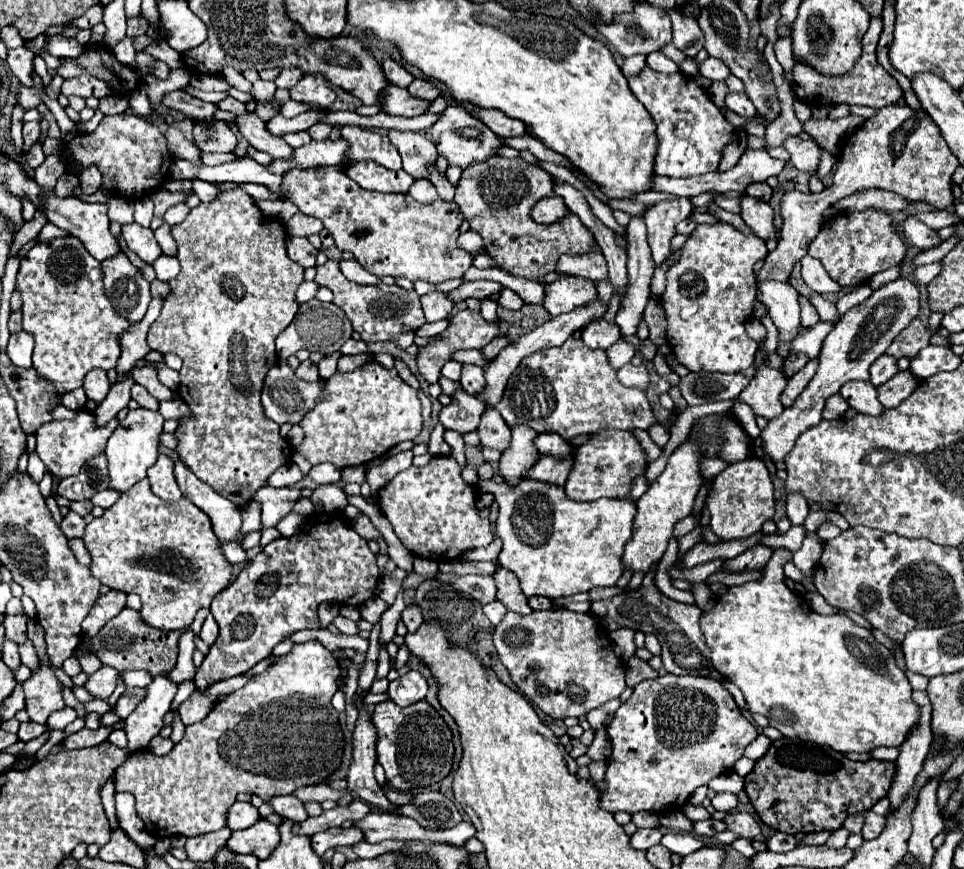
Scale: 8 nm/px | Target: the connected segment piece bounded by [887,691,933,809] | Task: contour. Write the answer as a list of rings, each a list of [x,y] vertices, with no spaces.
[[[913,691],[913,701],[919,705],[919,723],[901,745],[901,753],[897,759],[895,783],[891,785],[891,789],[887,793],[887,797],[891,801],[891,809],[899,807],[905,793],[909,793],[919,769],[923,767],[923,759],[929,751],[929,745],[933,741],[931,701],[927,697],[927,691]]]

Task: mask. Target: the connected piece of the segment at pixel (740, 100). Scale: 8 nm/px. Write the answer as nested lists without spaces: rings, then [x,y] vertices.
[[[729,93],[725,97],[725,105],[727,105],[727,109],[735,111],[741,117],[755,117],[755,113],[757,113],[755,105],[751,103],[751,99],[745,93]]]

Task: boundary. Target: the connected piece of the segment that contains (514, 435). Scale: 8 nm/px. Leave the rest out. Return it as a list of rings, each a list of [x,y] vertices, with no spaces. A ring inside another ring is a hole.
[[[515,425],[515,429],[511,429],[511,443],[499,459],[499,473],[507,485],[519,485],[523,475],[539,461],[541,455],[535,447],[537,437],[539,433],[527,429],[527,425]]]

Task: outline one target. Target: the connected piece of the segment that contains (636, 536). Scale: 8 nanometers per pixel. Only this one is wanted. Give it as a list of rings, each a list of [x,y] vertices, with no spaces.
[[[693,443],[679,445],[667,461],[665,471],[651,483],[647,493],[637,501],[637,515],[633,521],[633,537],[627,541],[623,551],[623,567],[635,573],[647,573],[657,561],[661,561],[669,539],[673,537],[673,527],[683,517],[691,515],[695,497],[701,489],[699,477],[699,449]]]

